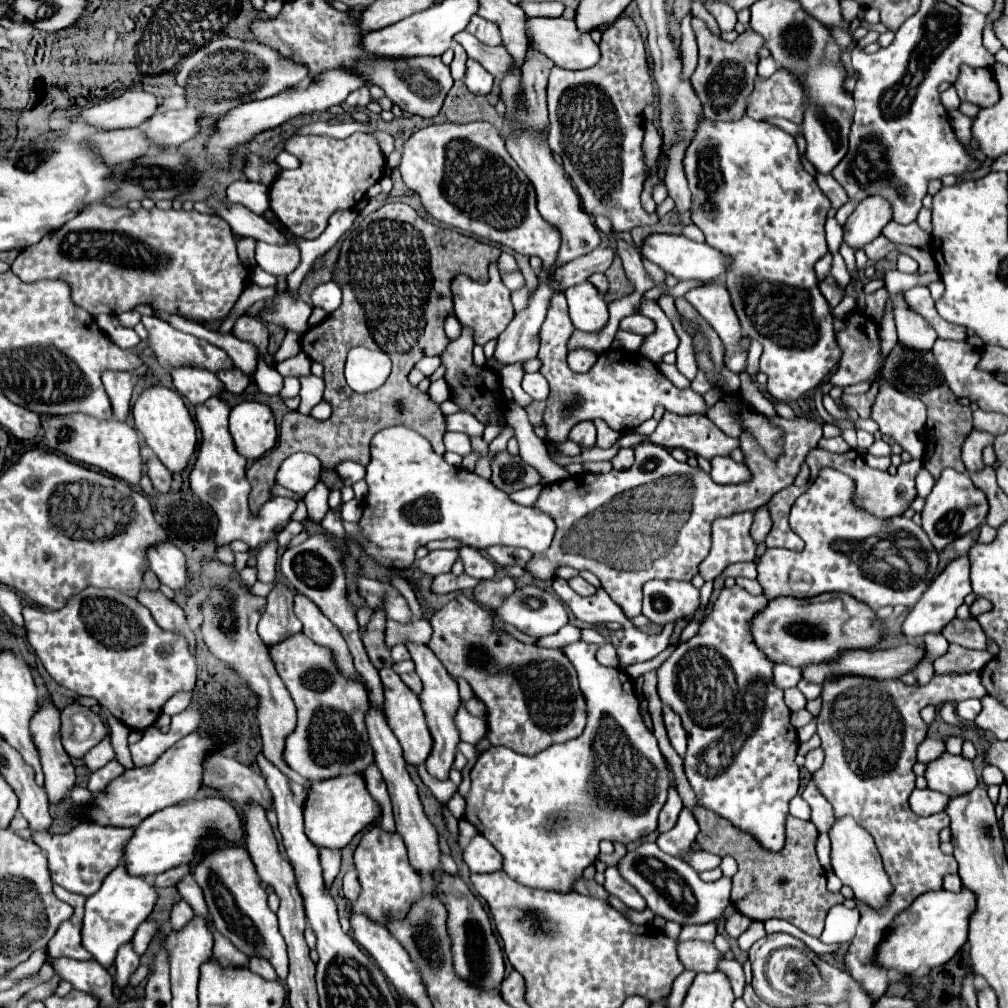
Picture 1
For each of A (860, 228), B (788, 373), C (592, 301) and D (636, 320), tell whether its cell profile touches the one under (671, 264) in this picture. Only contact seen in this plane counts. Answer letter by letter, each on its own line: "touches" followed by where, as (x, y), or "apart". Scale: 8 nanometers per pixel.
A: apart
B: touches (720, 253)
C: apart
D: apart

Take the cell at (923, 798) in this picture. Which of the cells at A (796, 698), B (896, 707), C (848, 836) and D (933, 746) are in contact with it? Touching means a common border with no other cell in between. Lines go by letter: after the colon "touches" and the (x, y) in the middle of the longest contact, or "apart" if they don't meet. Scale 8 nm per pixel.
A: apart
B: touches (914, 812)
C: apart
D: apart

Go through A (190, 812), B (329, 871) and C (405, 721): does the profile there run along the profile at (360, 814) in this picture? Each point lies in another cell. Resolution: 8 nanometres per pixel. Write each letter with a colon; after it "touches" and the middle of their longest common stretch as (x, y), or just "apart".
A: apart
B: touches (330, 848)
C: apart

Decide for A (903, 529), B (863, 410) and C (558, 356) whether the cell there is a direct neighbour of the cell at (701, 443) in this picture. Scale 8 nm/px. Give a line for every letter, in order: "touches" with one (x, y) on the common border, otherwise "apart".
A: apart
B: apart
C: touches (685, 414)

